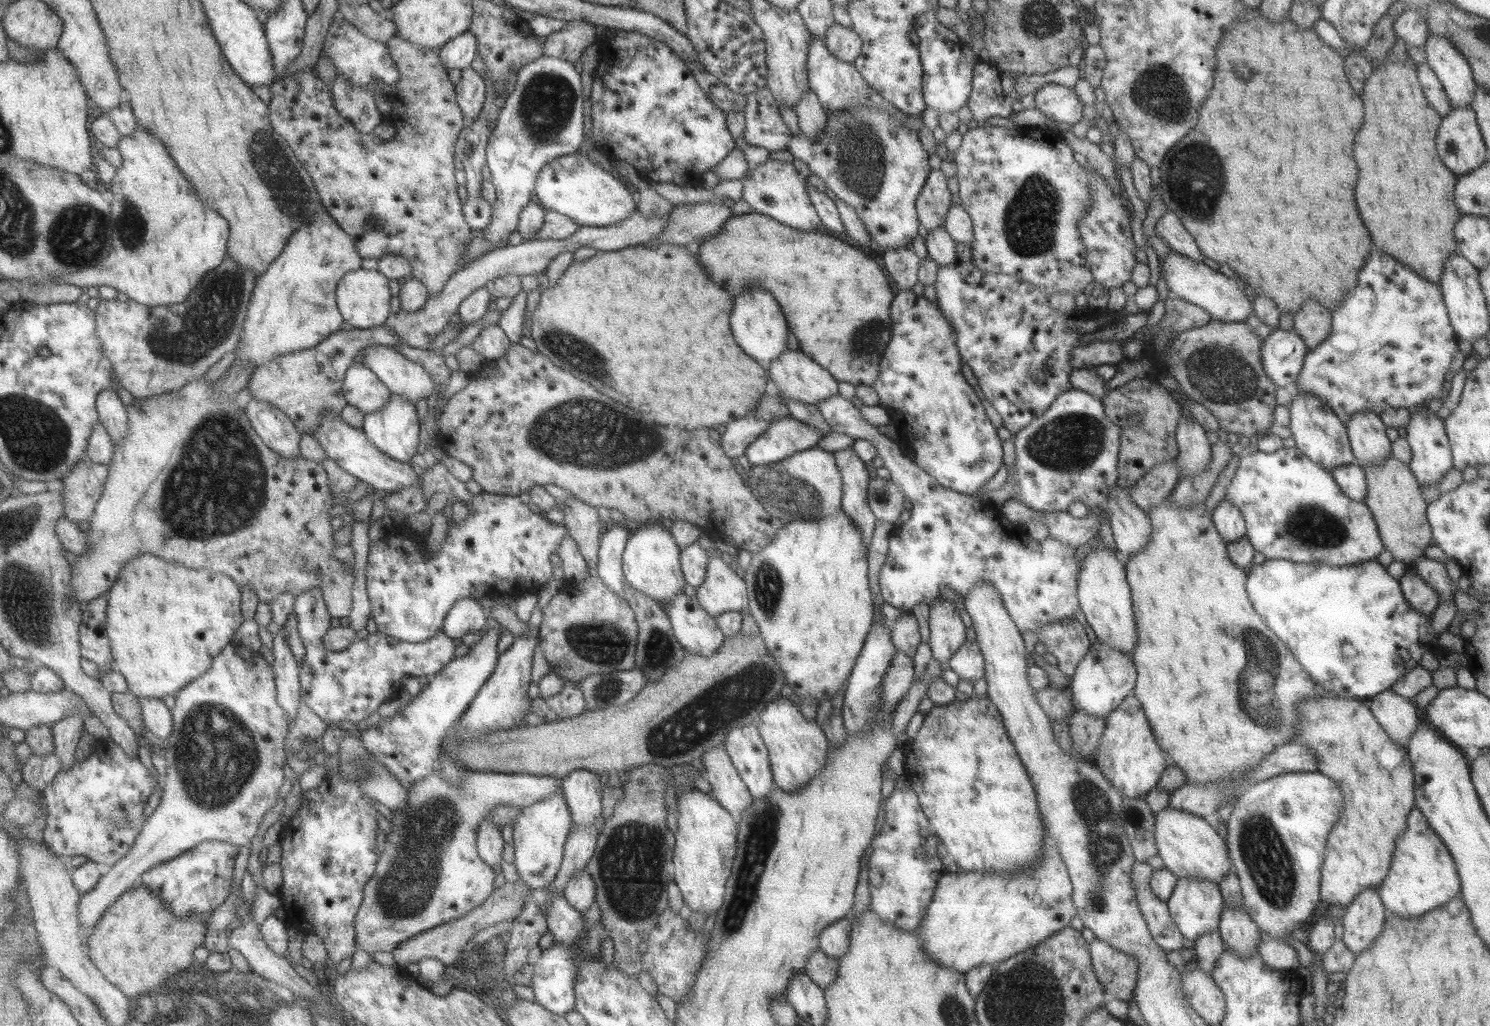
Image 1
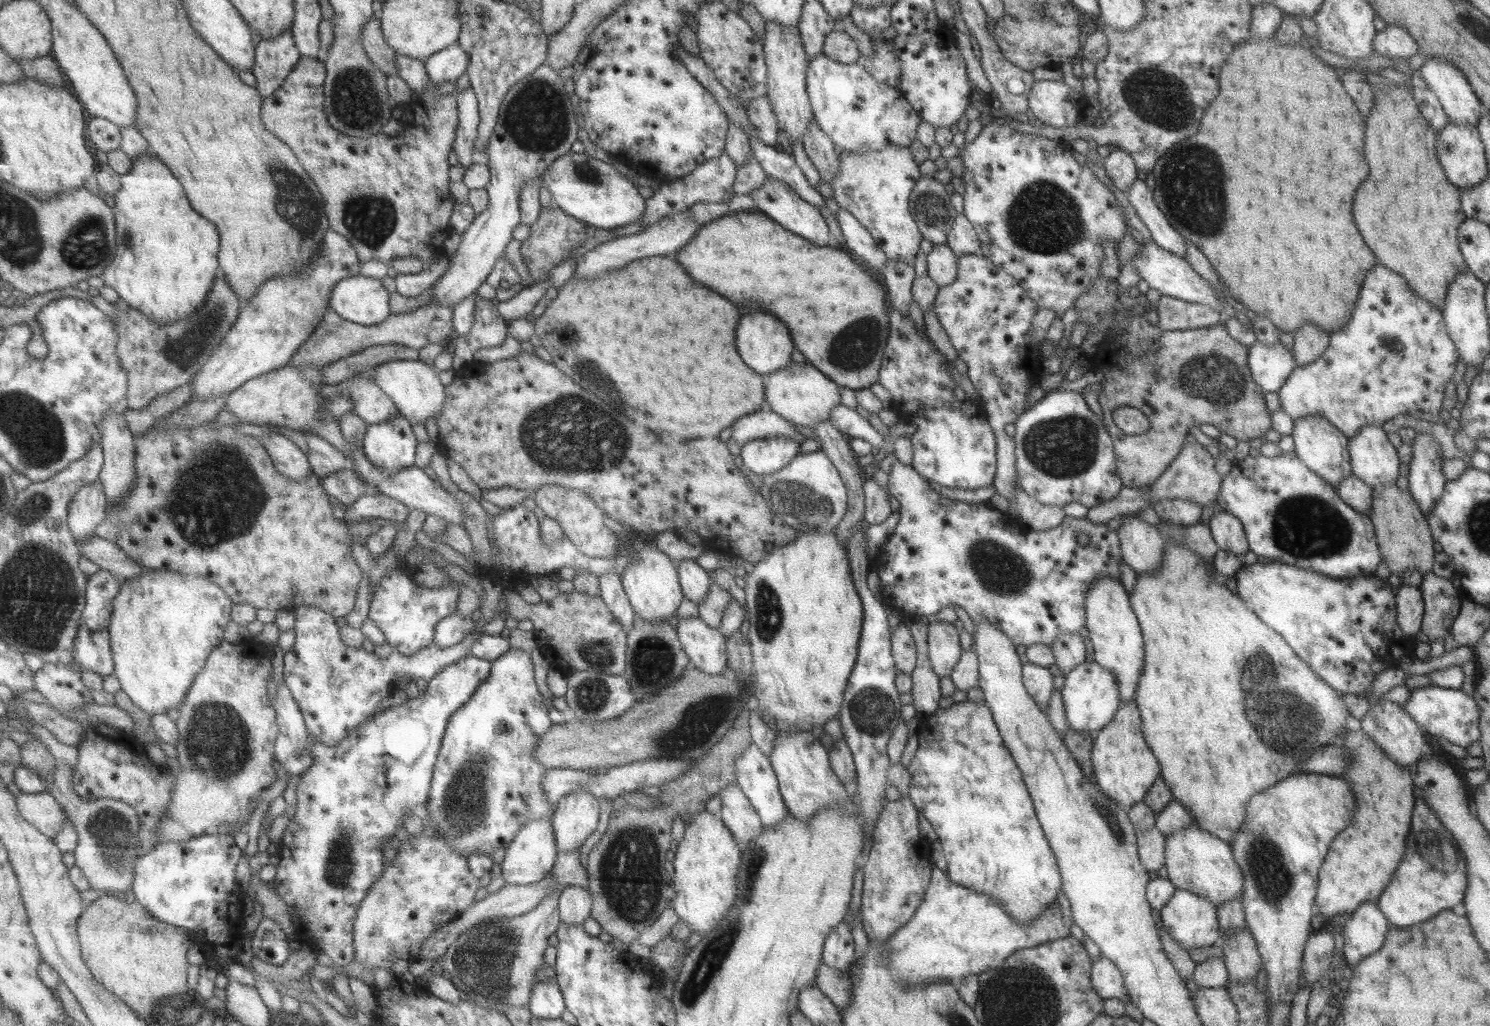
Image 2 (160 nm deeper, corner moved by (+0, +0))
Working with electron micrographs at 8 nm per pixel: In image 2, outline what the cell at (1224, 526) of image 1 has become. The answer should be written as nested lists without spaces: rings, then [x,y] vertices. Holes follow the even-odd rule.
[[[1217,509],[1209,519],[1208,527],[1218,550],[1237,556],[1242,556],[1248,551],[1242,524],[1232,514]]]

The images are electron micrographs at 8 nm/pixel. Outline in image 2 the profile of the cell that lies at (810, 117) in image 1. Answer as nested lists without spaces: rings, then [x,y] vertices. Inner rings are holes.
[[[813,121],[809,122],[809,127],[802,138],[803,151],[809,161],[819,173],[820,180],[829,185],[831,179],[837,175],[837,158],[833,151],[833,143],[829,137],[819,129],[819,125]]]

